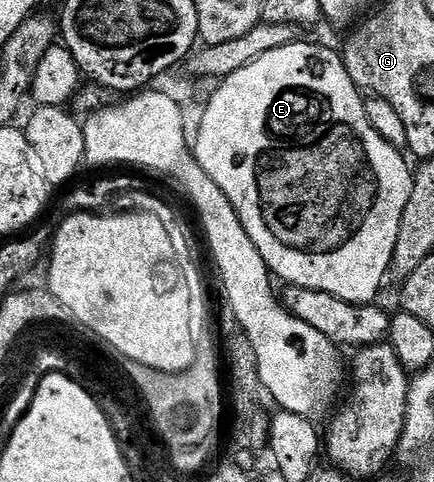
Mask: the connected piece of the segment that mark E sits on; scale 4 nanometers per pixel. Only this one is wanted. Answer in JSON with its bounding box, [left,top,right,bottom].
[192,42,415,304]

